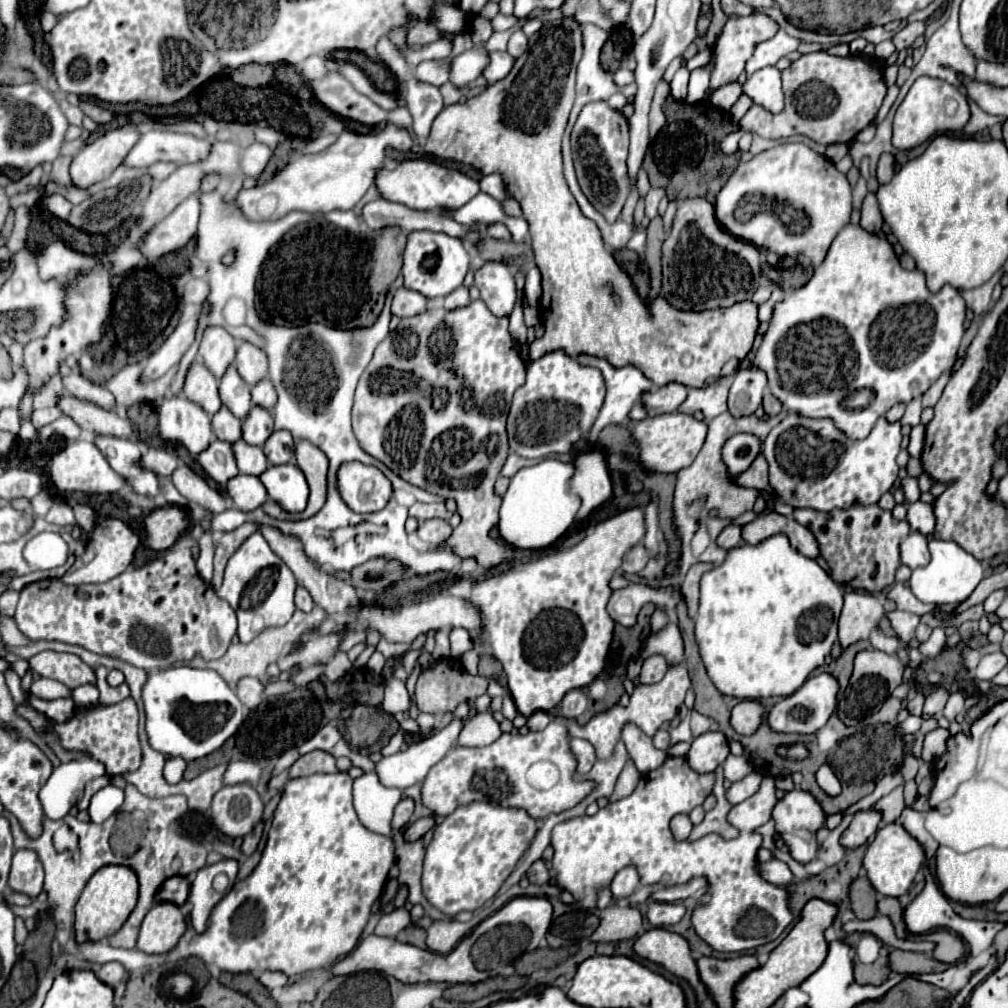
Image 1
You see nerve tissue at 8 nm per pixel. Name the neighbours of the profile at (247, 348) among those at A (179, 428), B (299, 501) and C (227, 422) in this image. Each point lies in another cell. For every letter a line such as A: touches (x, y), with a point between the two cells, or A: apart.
A: apart
B: apart
C: apart

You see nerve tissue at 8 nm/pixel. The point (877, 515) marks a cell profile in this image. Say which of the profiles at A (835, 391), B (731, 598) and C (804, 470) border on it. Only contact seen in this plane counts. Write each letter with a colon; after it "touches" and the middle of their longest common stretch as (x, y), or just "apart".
A: apart
B: touches (836, 582)
C: touches (835, 508)

